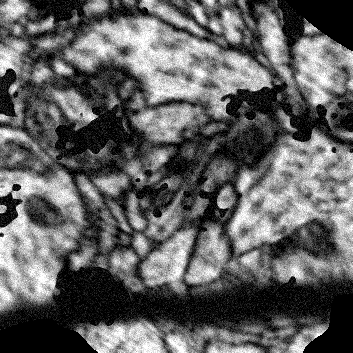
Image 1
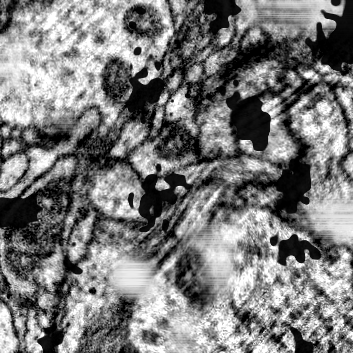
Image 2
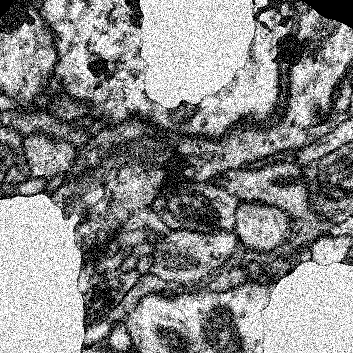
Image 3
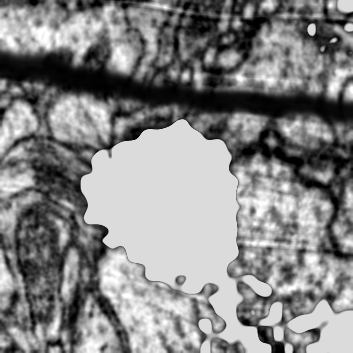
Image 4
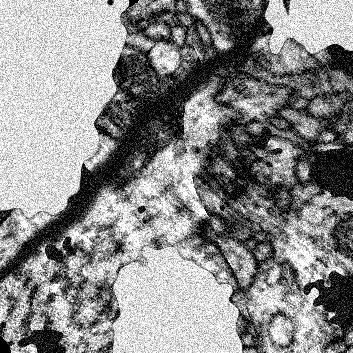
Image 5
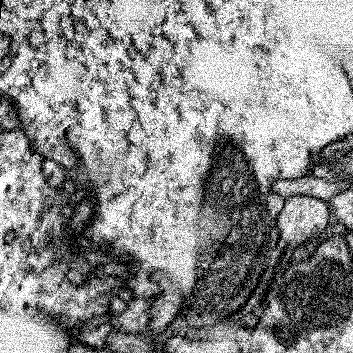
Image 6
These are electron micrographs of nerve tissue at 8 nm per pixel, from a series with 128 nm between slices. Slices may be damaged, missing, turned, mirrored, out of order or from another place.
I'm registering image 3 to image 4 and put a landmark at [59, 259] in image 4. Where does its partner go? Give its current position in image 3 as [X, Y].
[352, 140]

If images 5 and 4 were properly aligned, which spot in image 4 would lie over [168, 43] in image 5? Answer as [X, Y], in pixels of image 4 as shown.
[0, 108]

